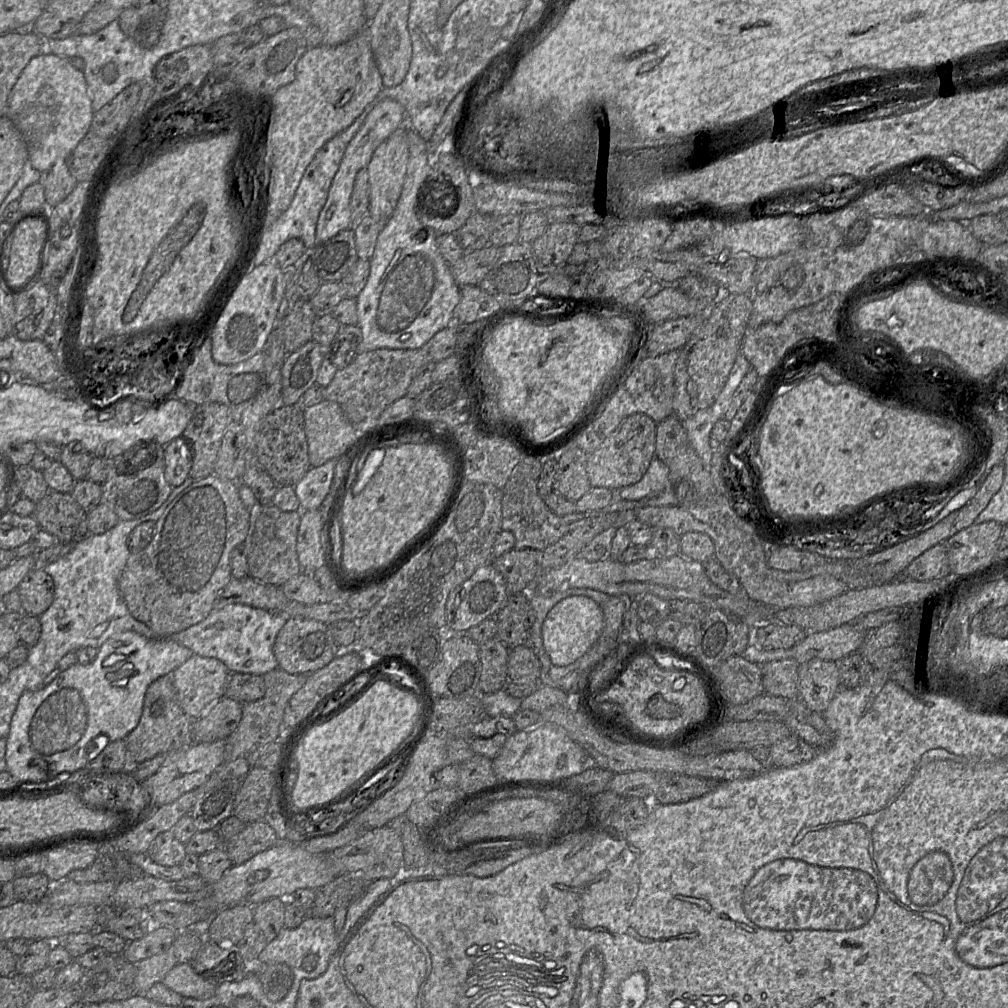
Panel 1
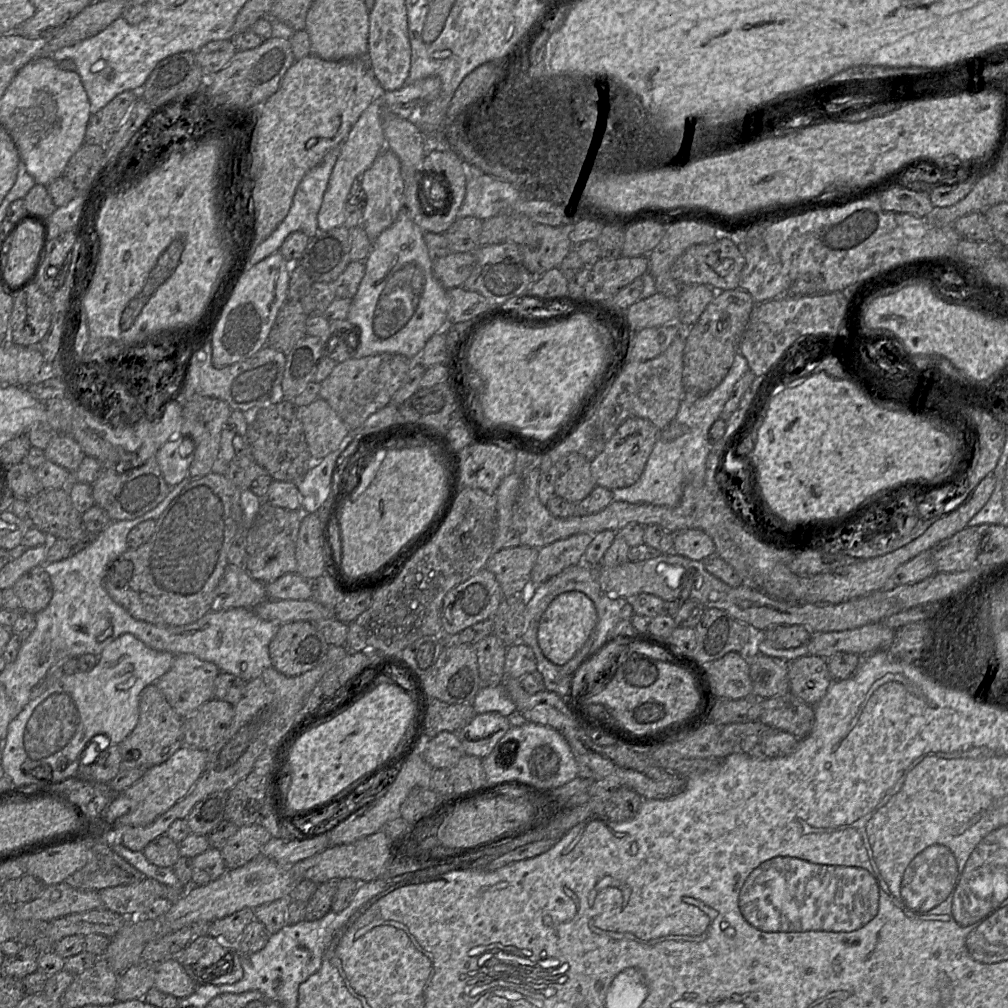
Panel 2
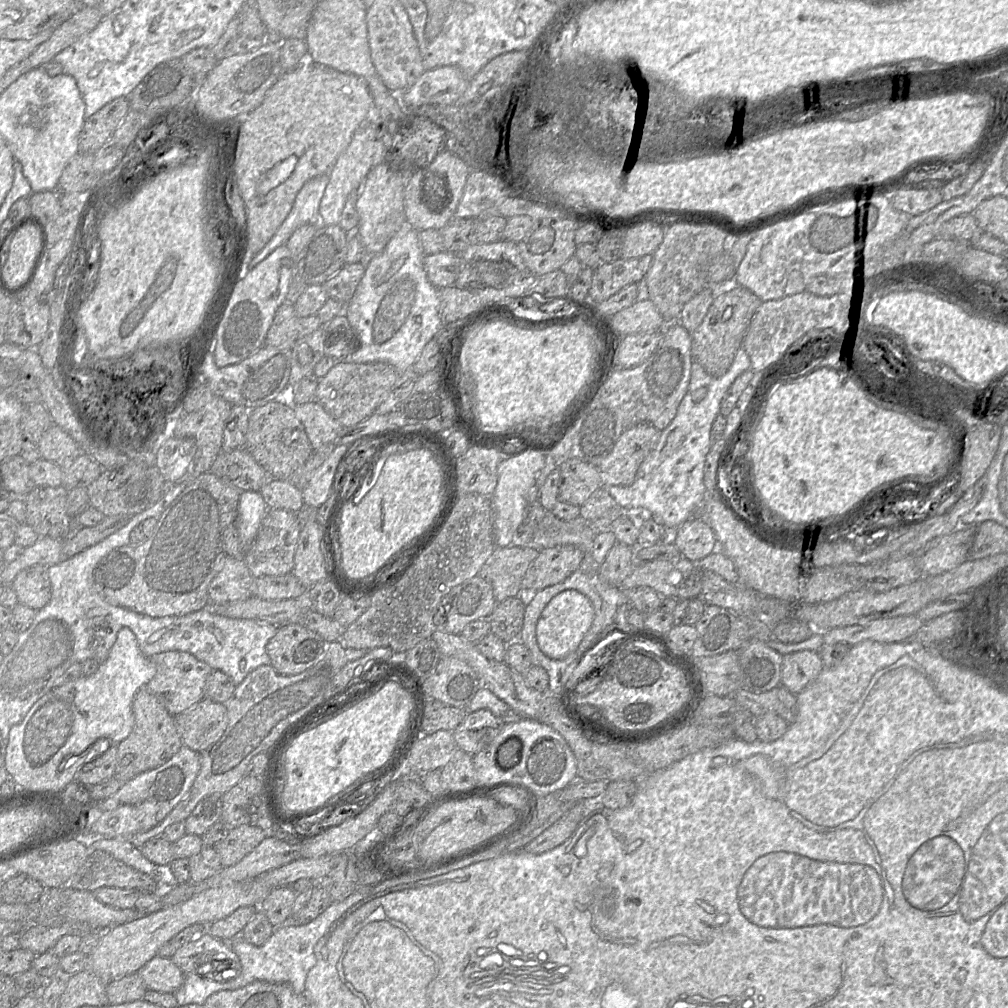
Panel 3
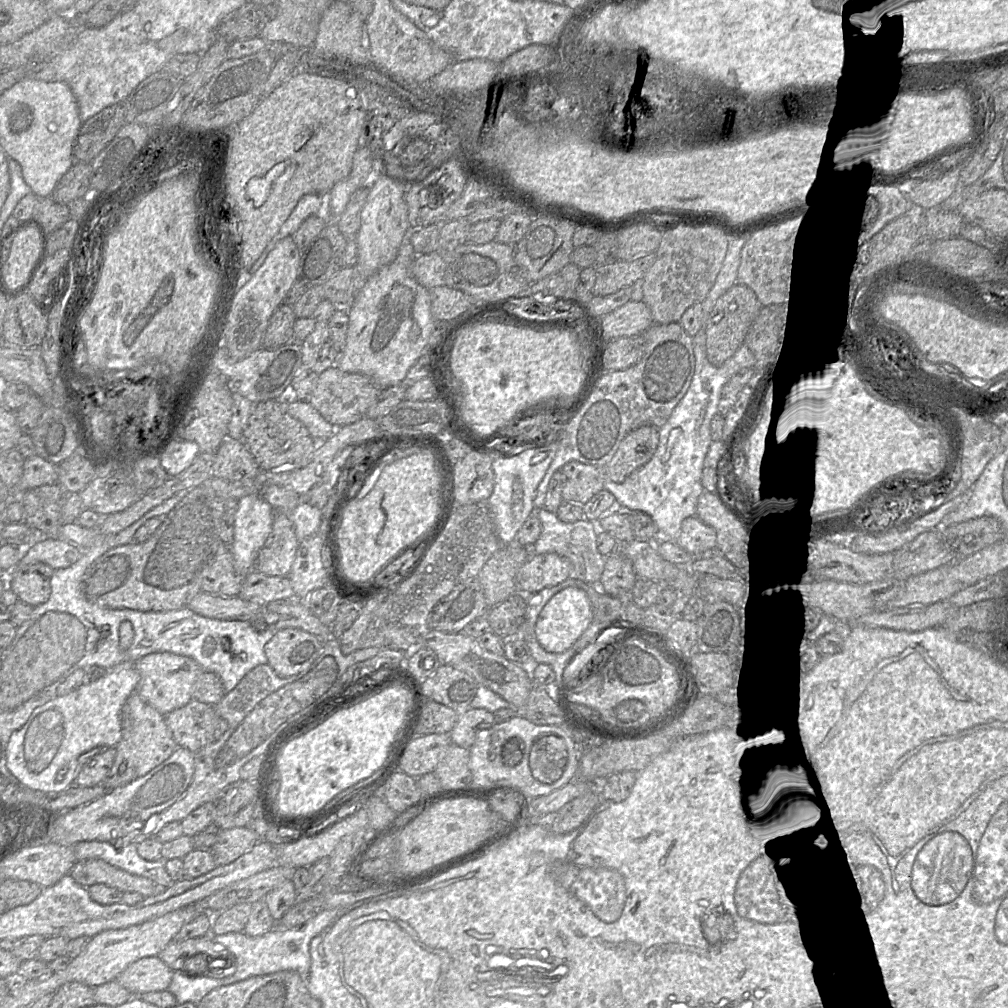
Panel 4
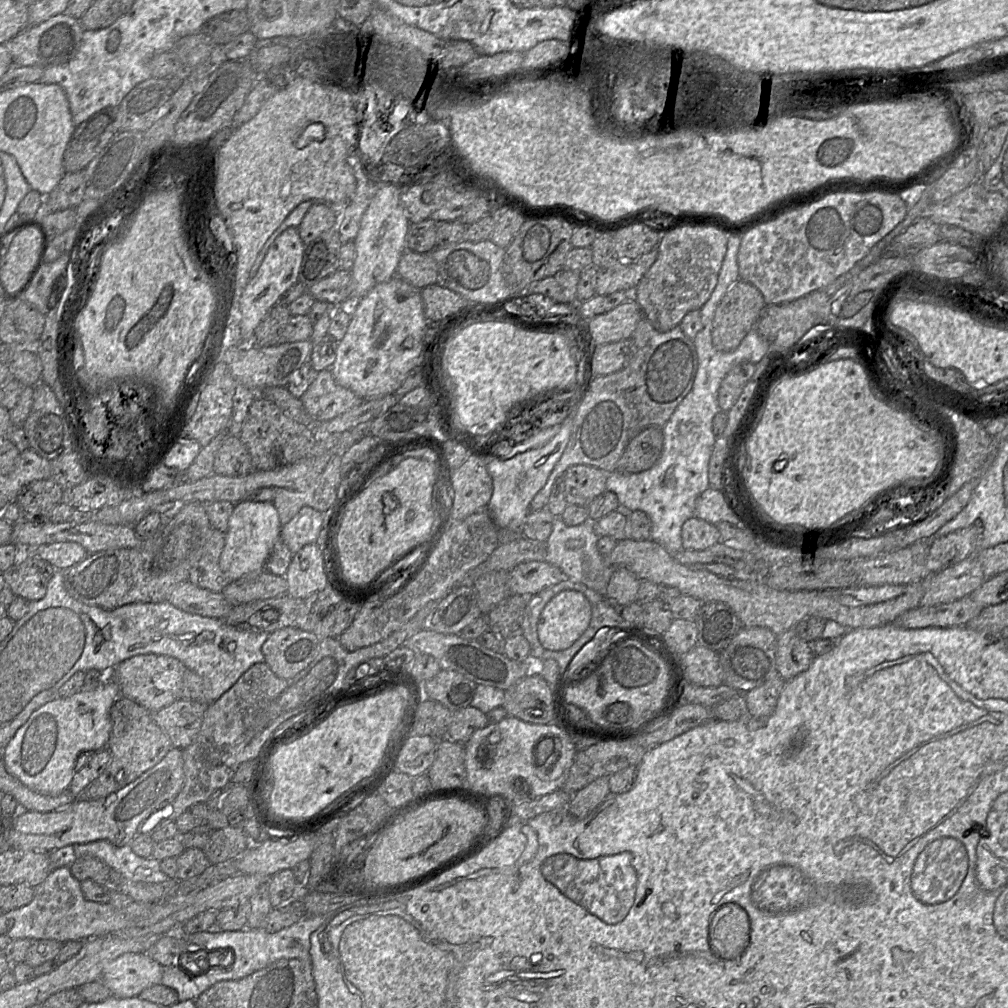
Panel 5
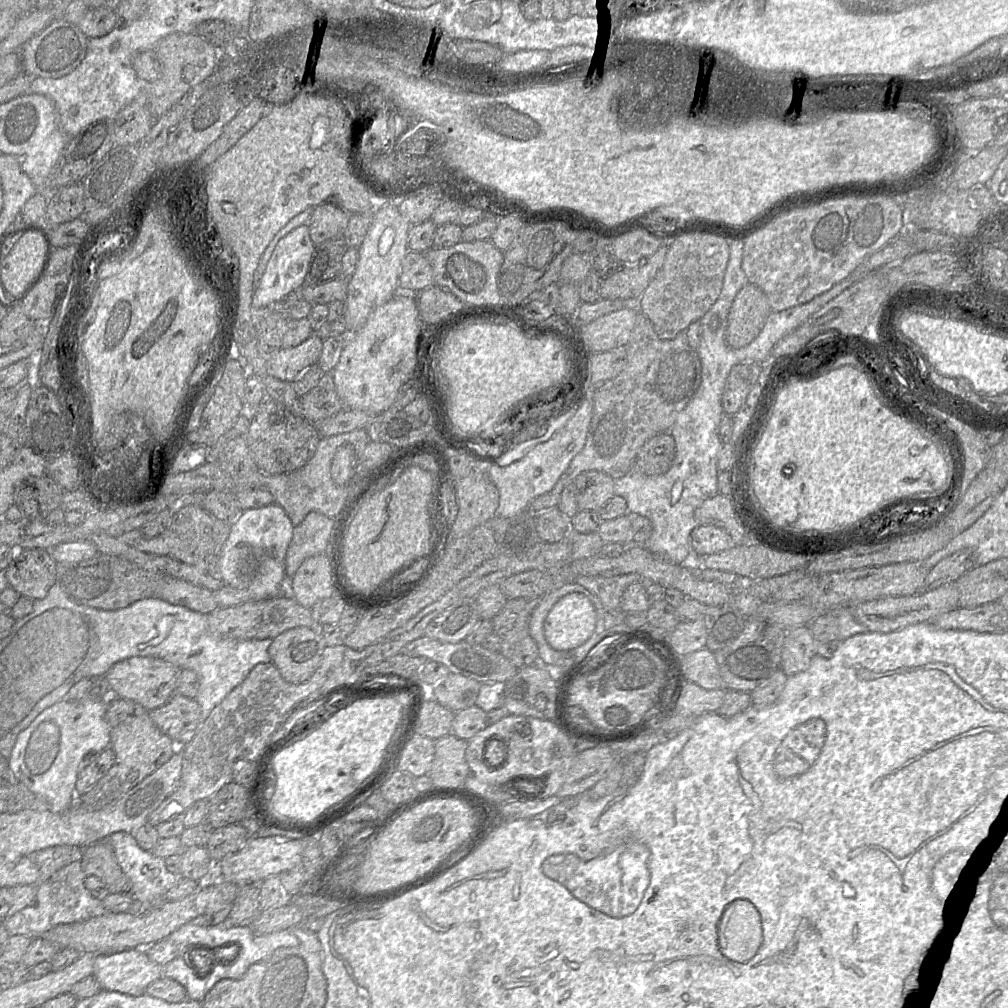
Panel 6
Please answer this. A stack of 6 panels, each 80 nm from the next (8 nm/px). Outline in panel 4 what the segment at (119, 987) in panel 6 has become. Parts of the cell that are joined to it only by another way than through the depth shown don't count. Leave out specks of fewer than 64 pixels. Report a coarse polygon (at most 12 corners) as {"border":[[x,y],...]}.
{"border":[[159,956],[115,980],[134,996],[167,990],[173,970]]}

